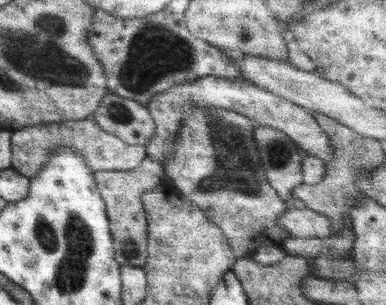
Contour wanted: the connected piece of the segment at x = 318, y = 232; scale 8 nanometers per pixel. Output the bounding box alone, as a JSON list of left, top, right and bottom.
[278,203,332,238]

